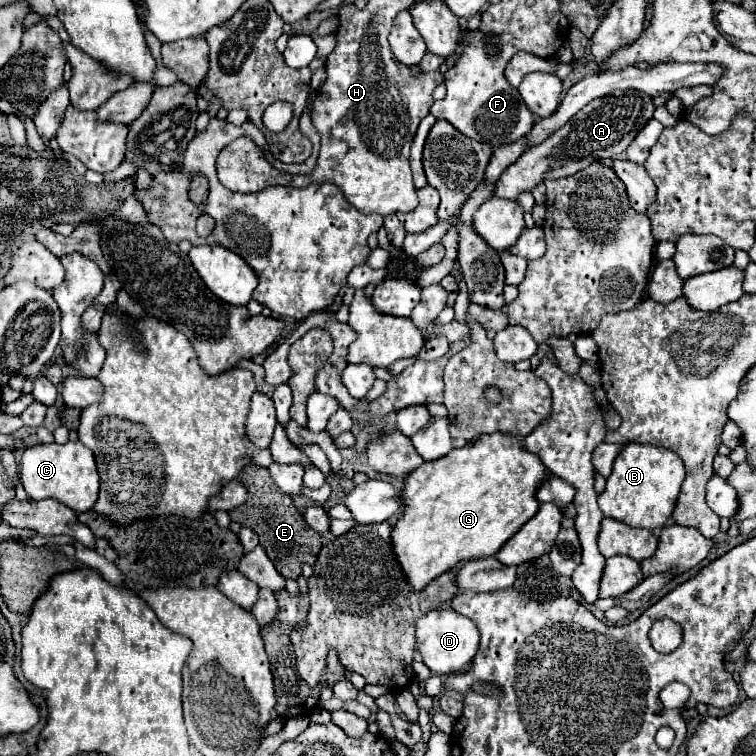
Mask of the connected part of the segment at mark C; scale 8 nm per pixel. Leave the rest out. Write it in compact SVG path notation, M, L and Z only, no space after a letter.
M69 441L65 445L51 443L51 445L29 445L21 457L21 483L31 499L47 499L53 497L59 503L65 503L75 513L89 511L99 493L99 473L95 465L95 457L89 447L81 441Z

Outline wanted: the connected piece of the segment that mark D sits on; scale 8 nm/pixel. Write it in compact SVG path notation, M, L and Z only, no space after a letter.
M439 607L417 619L415 623L417 629L417 651L423 657L423 663L431 669L431 673L437 675L451 675L461 671L465 665L469 665L479 649L479 629L477 625L457 613L451 607Z

